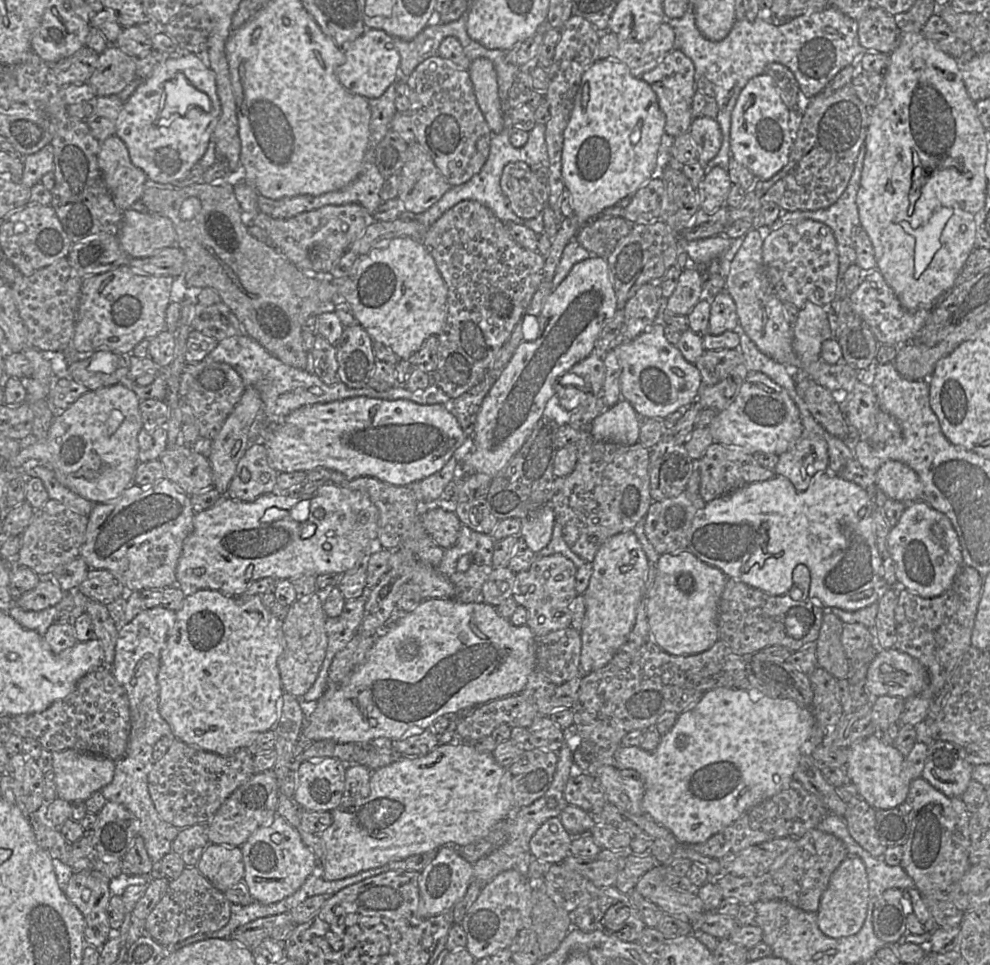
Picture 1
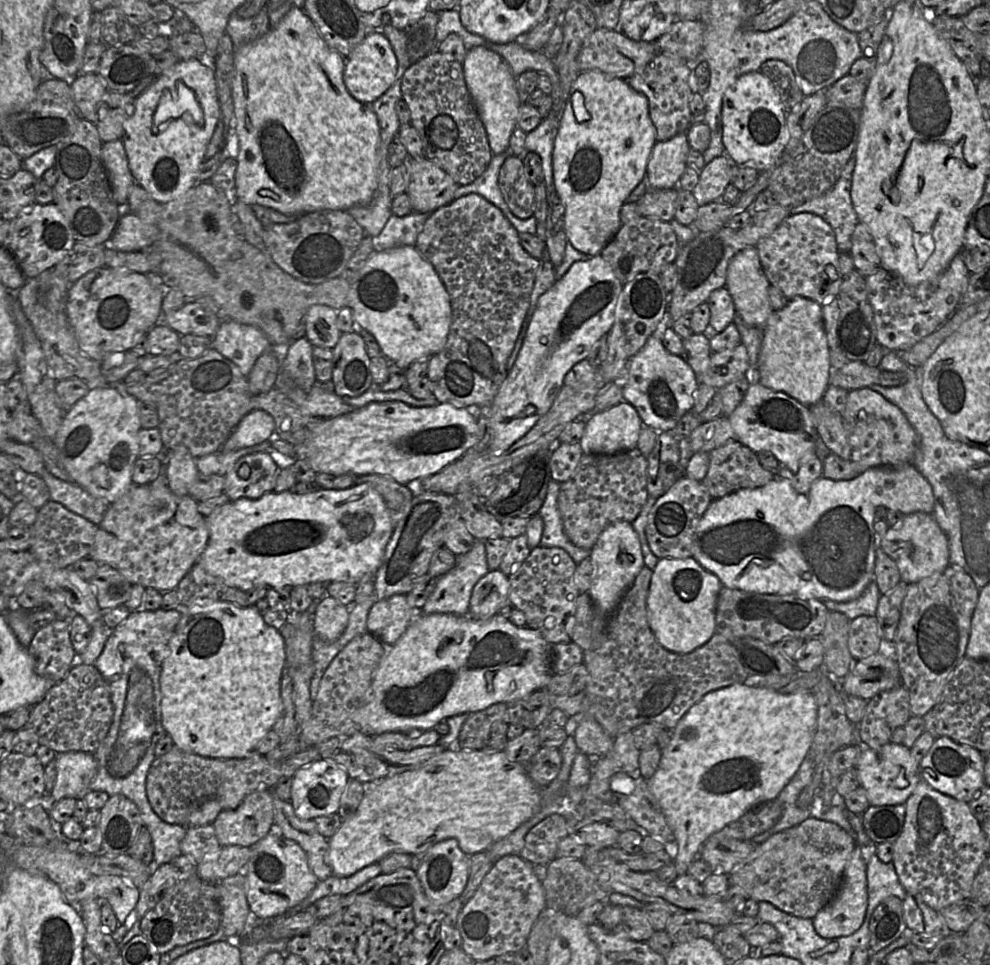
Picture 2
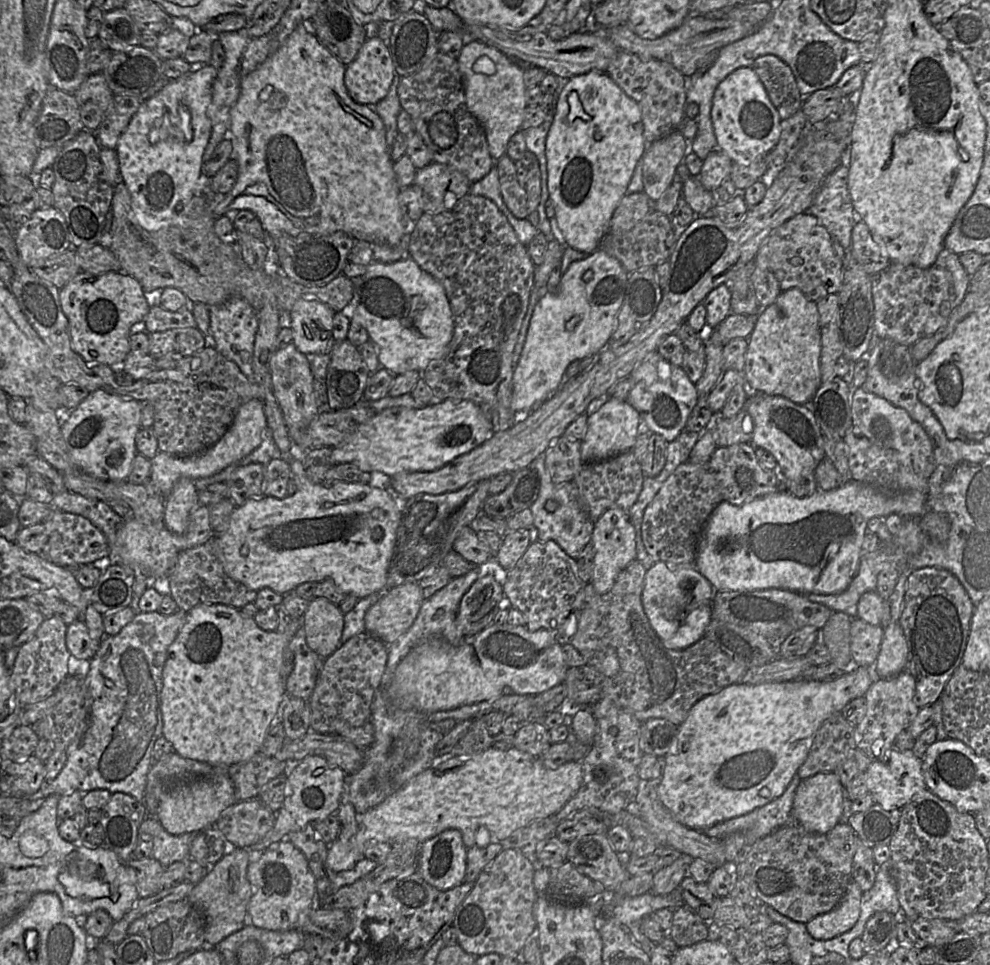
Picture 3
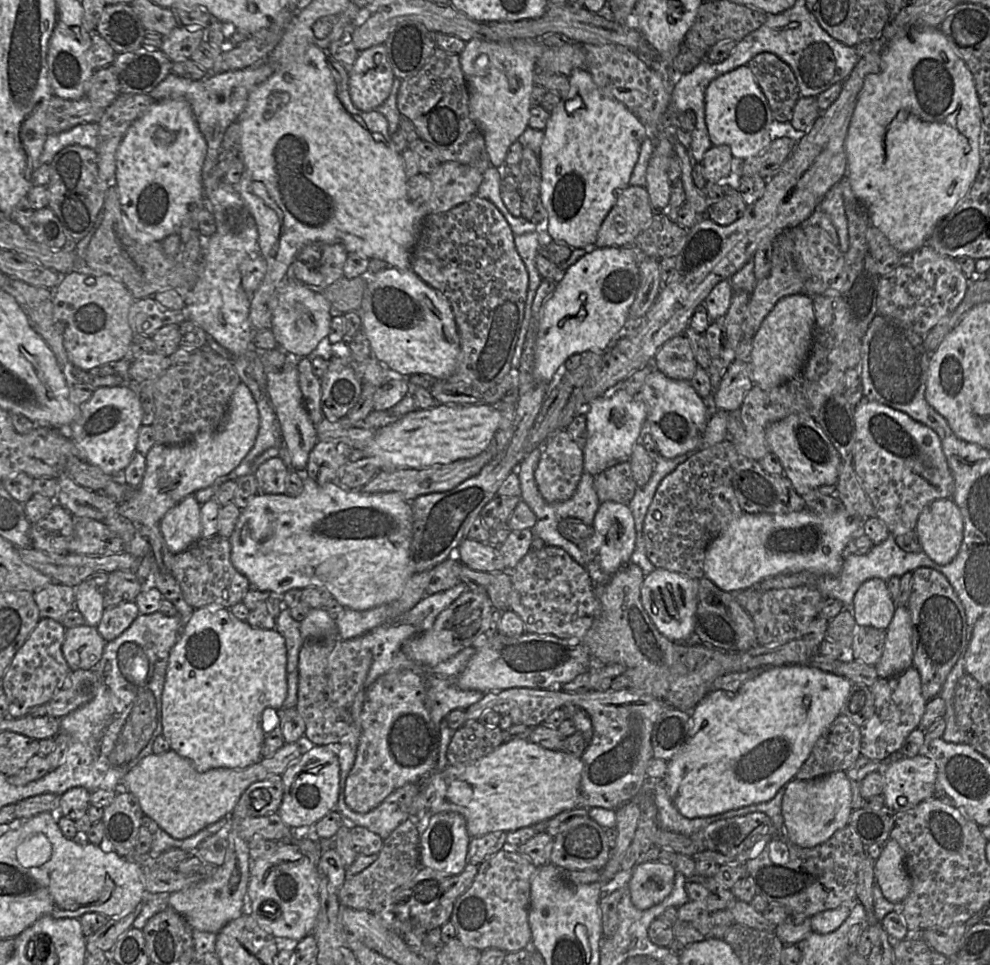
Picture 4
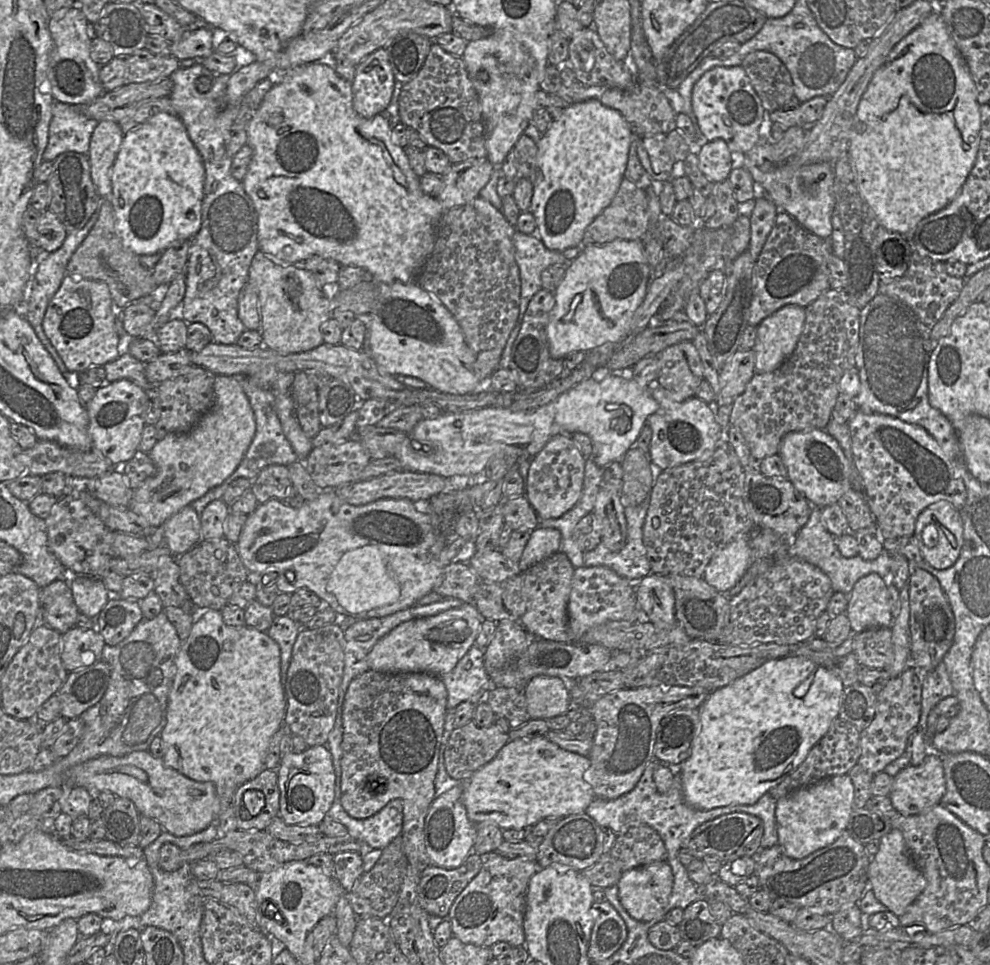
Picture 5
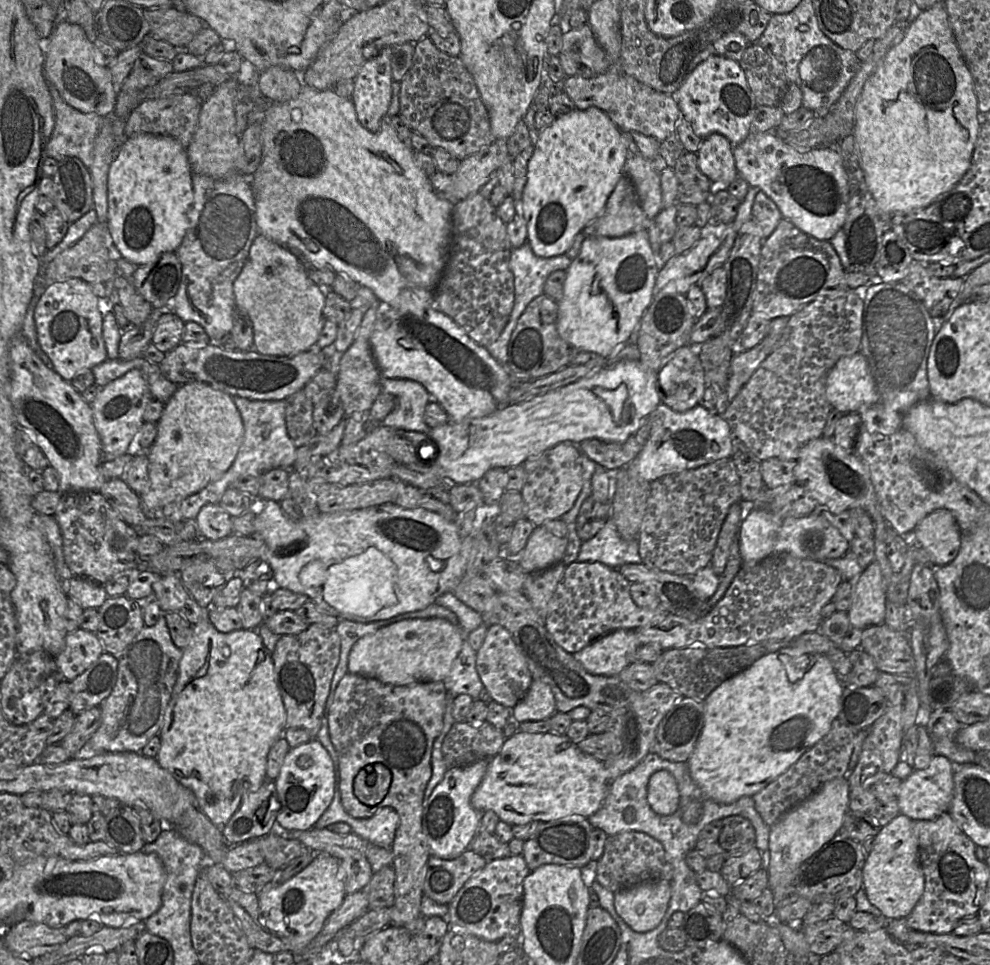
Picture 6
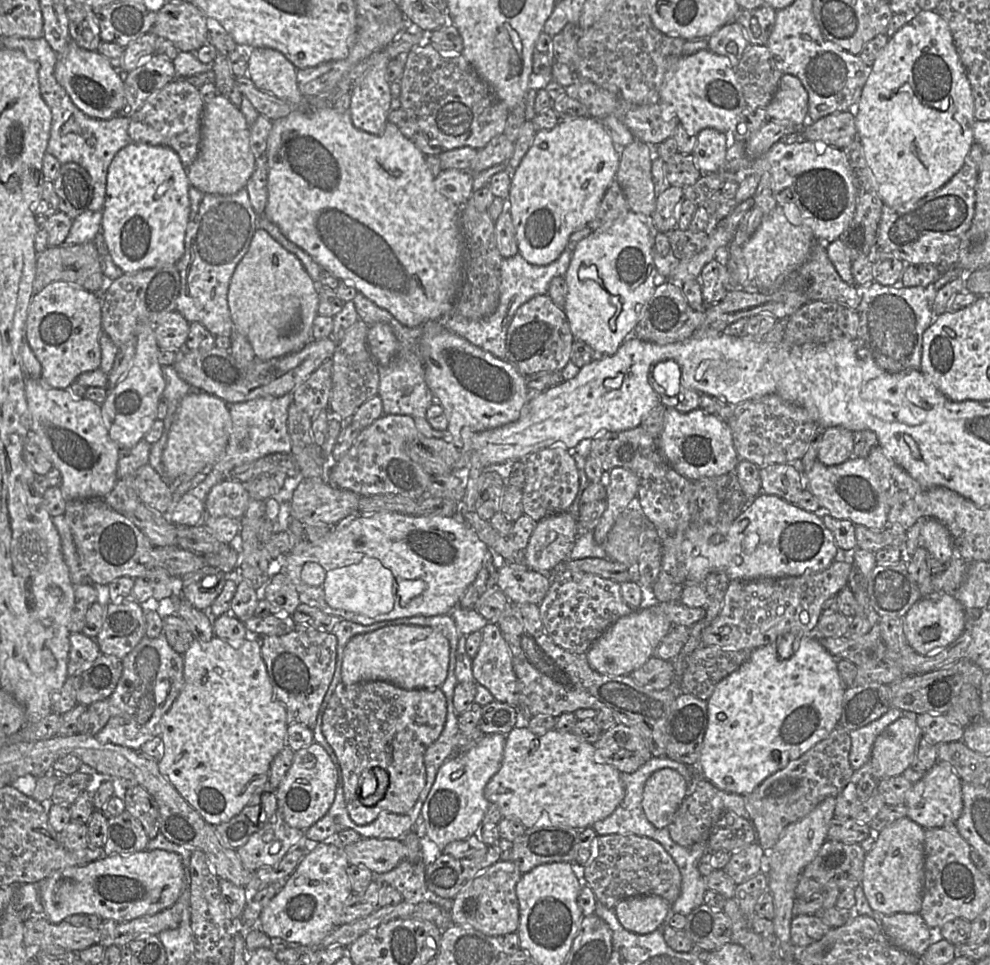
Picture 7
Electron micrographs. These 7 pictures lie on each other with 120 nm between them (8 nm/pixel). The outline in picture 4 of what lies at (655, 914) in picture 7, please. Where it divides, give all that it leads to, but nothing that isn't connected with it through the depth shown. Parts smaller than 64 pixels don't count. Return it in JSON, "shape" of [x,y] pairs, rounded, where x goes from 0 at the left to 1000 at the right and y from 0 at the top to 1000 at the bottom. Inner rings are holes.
{"shape":[[[644,894],[633,918],[640,939],[652,943],[668,935],[679,923],[682,906],[678,894]]]}

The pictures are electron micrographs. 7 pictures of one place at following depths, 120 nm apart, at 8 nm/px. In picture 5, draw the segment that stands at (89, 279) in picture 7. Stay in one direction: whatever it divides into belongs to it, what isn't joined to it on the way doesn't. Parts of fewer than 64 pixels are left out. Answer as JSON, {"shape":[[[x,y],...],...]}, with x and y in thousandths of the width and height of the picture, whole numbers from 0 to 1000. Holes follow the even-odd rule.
{"shape":[[[103,206],[101,209],[100,225],[87,247],[72,265],[67,283],[72,286],[105,291],[110,297],[117,322],[124,321],[133,313],[152,306],[160,297],[154,287],[153,280],[142,275],[140,265],[128,258],[118,242],[111,206]]]}

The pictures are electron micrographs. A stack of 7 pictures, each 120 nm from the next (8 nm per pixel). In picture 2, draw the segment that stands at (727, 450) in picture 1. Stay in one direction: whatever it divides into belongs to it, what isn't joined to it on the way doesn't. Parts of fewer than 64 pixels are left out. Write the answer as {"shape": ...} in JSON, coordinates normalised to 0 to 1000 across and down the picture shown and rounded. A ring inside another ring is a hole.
{"shape":[[[735,457],[716,469],[716,485],[708,498],[719,517],[726,517],[748,507],[762,507],[774,503],[782,496],[780,488],[774,487],[767,479],[765,469],[746,457]]]}

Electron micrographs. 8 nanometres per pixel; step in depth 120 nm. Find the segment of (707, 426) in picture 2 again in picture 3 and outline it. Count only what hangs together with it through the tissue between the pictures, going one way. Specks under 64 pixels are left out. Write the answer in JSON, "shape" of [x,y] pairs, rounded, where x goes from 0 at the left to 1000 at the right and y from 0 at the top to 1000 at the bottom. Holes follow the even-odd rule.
{"shape":[[[752,419],[741,432],[725,434],[722,444],[718,447],[724,463],[758,459],[761,452],[761,435]]]}

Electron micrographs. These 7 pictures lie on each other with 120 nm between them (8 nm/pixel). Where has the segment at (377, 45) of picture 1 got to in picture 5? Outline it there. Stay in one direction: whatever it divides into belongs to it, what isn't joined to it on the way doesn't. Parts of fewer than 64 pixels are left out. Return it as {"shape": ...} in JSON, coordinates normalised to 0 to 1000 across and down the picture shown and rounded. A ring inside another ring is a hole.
{"shape":[[[389,50],[373,56],[359,68],[355,93],[360,117],[368,123],[386,117],[393,110],[399,85]]]}

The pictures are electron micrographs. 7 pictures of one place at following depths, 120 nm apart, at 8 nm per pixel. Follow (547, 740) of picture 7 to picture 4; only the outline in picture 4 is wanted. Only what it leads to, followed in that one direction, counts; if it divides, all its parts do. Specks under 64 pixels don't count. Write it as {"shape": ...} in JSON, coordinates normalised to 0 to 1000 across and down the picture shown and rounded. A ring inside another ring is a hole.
{"shape":[[[533,766],[517,767],[515,769],[507,770],[502,775],[500,775],[496,780],[477,791],[461,794],[453,792],[448,798],[439,799],[428,810],[428,815],[426,816],[426,818],[417,827],[416,833],[414,835],[414,844],[412,849],[415,850],[422,857],[423,864],[425,864],[429,860],[435,845],[449,840],[462,841],[469,846],[472,854],[472,861],[476,868],[480,866],[490,865],[492,863],[499,861],[509,861],[512,863],[520,861],[524,858],[538,856],[539,854],[545,851],[557,849],[566,841],[577,839],[584,836],[584,826],[586,822],[588,798],[589,798],[589,789],[587,784],[580,783],[568,777],[552,776],[541,770],[536,769]]]}

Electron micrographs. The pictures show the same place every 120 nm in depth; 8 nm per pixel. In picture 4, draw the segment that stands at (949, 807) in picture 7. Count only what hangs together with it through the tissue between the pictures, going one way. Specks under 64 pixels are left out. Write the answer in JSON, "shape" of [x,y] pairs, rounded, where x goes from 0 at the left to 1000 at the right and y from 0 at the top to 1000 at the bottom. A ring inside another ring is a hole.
{"shape":[[[932,779],[921,785],[913,783],[901,790],[891,798],[893,818],[890,824],[894,827],[894,834],[905,841],[914,840],[931,830],[944,826],[946,800],[944,789]]]}

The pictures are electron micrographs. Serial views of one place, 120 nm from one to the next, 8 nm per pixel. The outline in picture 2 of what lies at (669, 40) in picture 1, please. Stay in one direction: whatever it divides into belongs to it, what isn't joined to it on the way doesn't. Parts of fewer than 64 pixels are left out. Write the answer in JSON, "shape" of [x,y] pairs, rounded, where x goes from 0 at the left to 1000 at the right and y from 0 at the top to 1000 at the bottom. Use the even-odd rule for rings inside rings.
{"shape":[[[603,29],[590,44],[583,65],[587,75],[605,73],[617,79],[634,82],[646,76],[665,55],[667,54],[662,44],[642,44],[625,31]]]}

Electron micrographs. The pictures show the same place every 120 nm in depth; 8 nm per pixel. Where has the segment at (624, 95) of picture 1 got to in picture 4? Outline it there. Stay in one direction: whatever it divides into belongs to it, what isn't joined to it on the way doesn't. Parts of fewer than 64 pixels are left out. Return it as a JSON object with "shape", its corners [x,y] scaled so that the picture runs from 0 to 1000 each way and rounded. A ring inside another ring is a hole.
{"shape":[[[592,72],[579,73],[574,84],[573,98],[566,103],[549,133],[545,159],[545,207],[554,221],[554,241],[559,250],[578,257],[590,257],[601,252],[609,228],[627,199],[635,193],[653,135],[628,106],[606,93]]]}

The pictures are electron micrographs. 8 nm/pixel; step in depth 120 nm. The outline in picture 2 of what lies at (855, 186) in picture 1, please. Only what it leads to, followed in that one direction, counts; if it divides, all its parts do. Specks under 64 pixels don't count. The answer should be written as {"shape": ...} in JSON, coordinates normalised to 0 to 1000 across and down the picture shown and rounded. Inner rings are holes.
{"shape":[[[863,156],[861,163],[853,172],[847,185],[839,196],[798,217],[798,223],[816,220],[831,226],[843,241],[847,263],[859,263],[861,242],[868,230],[860,208],[861,181],[864,170]]]}

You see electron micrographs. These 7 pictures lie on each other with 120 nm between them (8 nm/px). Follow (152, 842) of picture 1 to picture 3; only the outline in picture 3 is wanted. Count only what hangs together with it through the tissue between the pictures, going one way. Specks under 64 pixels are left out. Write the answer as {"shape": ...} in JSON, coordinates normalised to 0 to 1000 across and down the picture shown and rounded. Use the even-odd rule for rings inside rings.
{"shape":[[[180,631],[173,637],[165,637],[160,633],[155,634],[141,634],[138,633],[134,642],[125,649],[122,654],[114,659],[106,659],[100,668],[100,672],[95,681],[90,686],[89,697],[86,701],[86,710],[93,723],[93,730],[90,741],[90,752],[86,759],[81,771],[72,771],[67,775],[68,788],[61,801],[53,809],[44,809],[39,819],[27,826],[16,826],[16,827],[28,827],[29,829],[43,828],[45,829],[53,823],[68,824],[75,820],[90,821],[98,818],[107,818],[112,823],[123,821],[132,824],[137,829],[145,832],[146,817],[148,810],[148,802],[155,792],[154,789],[154,777],[158,767],[164,763],[165,760],[165,746],[163,739],[163,714],[164,714],[164,698],[166,689],[169,683],[169,676],[171,669],[176,665],[184,649],[187,646],[189,634]],[[148,846],[155,867],[154,889],[168,899],[176,893],[186,892],[191,888],[192,877],[200,862],[173,865],[157,846]]]}

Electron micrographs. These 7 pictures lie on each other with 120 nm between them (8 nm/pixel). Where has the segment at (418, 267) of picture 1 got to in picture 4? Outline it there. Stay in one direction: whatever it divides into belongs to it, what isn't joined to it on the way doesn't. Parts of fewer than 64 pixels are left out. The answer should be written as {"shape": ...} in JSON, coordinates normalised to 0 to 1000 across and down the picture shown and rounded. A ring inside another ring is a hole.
{"shape":[[[394,277],[371,284],[370,299],[361,325],[365,330],[365,343],[373,354],[376,369],[395,383],[409,391],[429,389],[439,394],[452,394],[460,384],[466,359],[457,318],[444,302],[431,295],[416,279],[403,280]]]}

